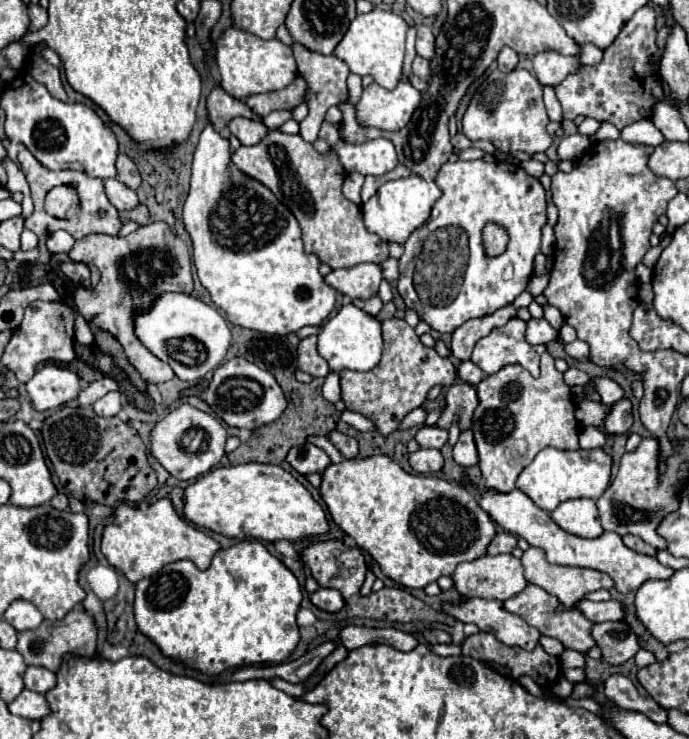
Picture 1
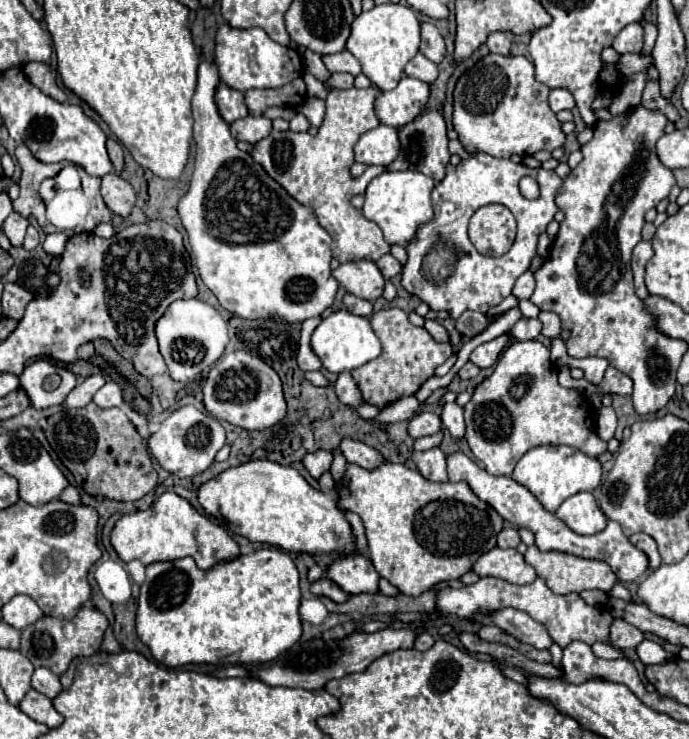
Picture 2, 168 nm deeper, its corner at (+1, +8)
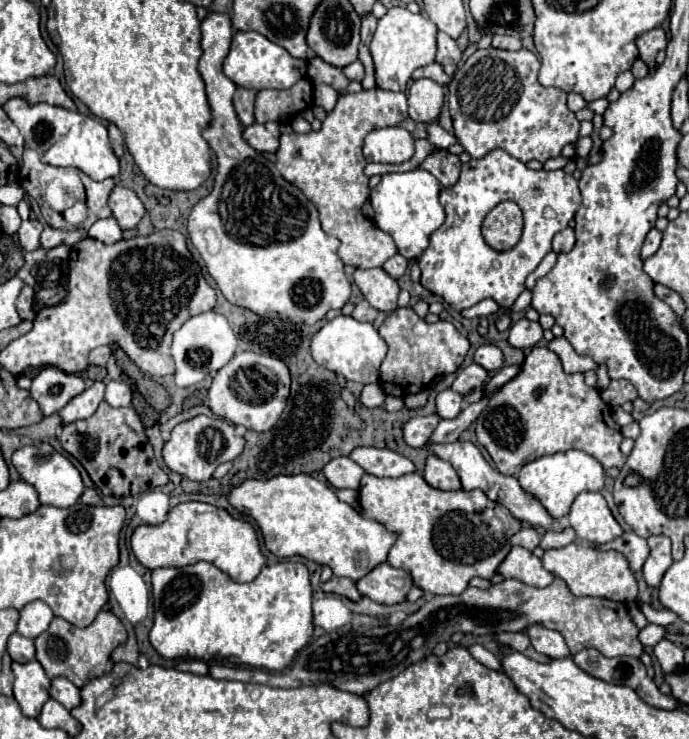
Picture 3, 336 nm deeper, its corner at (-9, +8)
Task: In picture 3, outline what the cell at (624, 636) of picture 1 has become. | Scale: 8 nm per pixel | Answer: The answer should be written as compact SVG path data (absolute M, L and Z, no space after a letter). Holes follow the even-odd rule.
M648 624L644 630L640 630L640 642L644 646L656 646L666 634L664 626L656 626L656 624Z

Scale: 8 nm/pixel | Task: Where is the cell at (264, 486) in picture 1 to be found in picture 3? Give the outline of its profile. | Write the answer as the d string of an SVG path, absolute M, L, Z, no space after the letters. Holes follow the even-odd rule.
M308 474L246 480L242 486L230 490L228 500L236 510L242 512L244 508L258 522L266 548L274 556L304 556L306 560L330 566L334 576L346 576L354 582L364 578L378 564L386 562L388 552L396 542L394 532L340 502L332 488Z

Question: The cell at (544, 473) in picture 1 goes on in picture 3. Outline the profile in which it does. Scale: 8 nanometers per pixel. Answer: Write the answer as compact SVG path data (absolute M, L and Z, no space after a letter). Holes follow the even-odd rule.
M568 450L568 452L558 452L552 456L538 458L534 462L528 462L520 474L518 482L524 492L532 494L552 518L562 518L570 512L570 506L574 498L588 490L588 492L600 492L604 488L604 468L596 458L582 450Z

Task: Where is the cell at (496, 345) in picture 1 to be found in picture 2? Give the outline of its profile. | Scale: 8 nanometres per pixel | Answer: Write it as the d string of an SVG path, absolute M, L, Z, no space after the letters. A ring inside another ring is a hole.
M504 332L502 336L486 342L486 344L480 344L472 354L470 354L470 362L474 362L476 366L480 368L492 368L500 356L500 352L504 348L508 348L510 344L514 342L514 338L510 336L510 332Z

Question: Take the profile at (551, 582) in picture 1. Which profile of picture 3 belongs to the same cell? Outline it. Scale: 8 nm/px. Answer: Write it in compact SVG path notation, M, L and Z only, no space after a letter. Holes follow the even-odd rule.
M572 542L558 550L546 550L542 562L548 572L552 572L554 576L562 578L568 584L574 596L598 596L598 598L626 602L626 604L636 602L638 584L636 584L634 572L630 570L626 556L616 550L604 552L584 542Z

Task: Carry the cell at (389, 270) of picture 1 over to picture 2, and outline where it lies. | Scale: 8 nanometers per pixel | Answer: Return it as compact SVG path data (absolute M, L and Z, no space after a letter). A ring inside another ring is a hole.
M376 262L376 264L378 264L378 268L380 268L380 272L382 272L382 276L386 280L390 280L396 274L400 274L400 270L402 270L400 262Z

